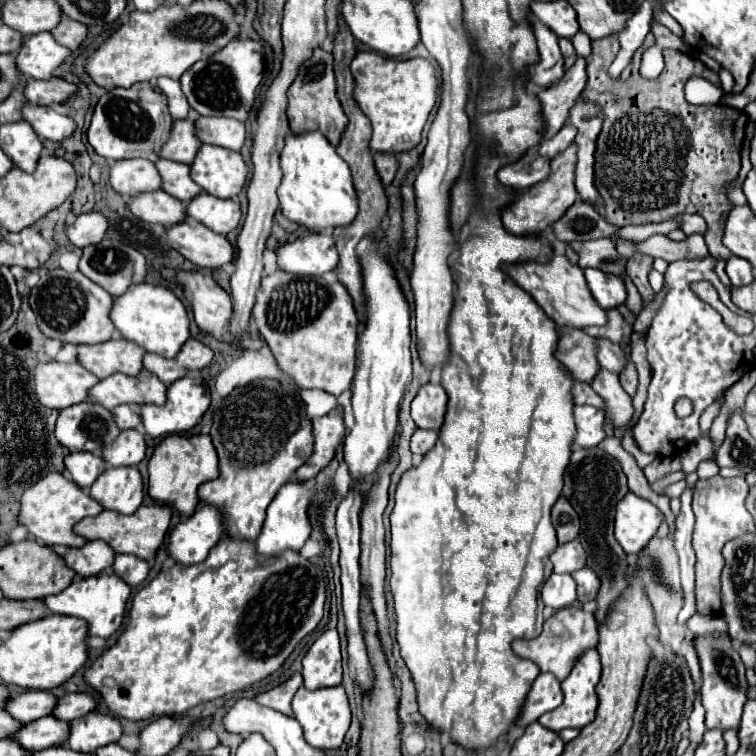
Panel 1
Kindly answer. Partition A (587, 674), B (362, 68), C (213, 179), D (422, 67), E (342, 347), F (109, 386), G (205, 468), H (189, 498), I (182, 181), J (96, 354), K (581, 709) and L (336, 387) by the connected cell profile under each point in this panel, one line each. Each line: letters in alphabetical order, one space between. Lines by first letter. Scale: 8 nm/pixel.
A K
B D
C
E L
F
G H
I
J

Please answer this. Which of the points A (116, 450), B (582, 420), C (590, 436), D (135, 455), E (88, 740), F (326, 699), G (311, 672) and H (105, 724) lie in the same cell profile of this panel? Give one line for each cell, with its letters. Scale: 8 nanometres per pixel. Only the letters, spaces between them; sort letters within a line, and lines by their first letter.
A D
B C
E H
F
G

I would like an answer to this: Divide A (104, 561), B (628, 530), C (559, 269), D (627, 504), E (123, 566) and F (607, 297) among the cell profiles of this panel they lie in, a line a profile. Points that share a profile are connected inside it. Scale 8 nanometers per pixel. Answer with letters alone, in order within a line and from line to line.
A
B D
C
E
F

